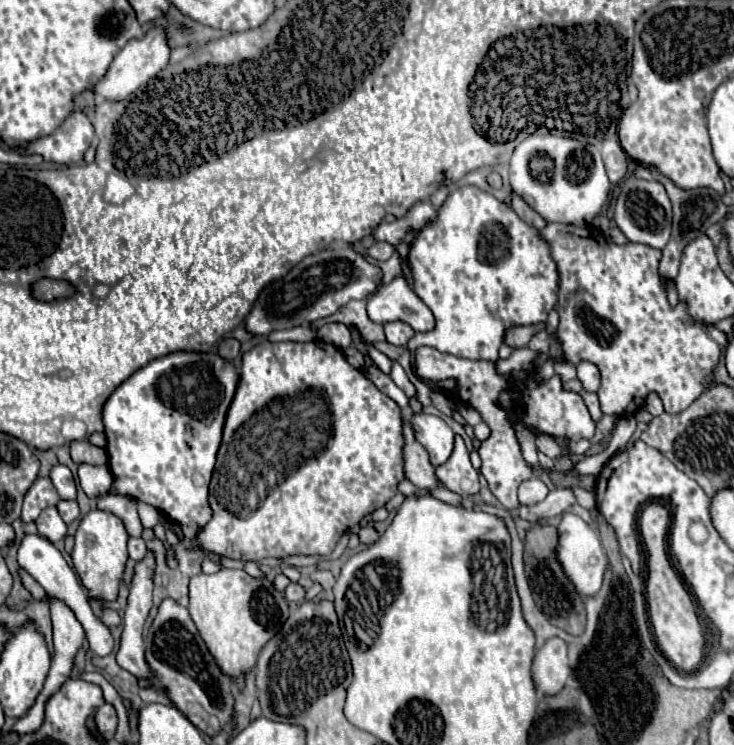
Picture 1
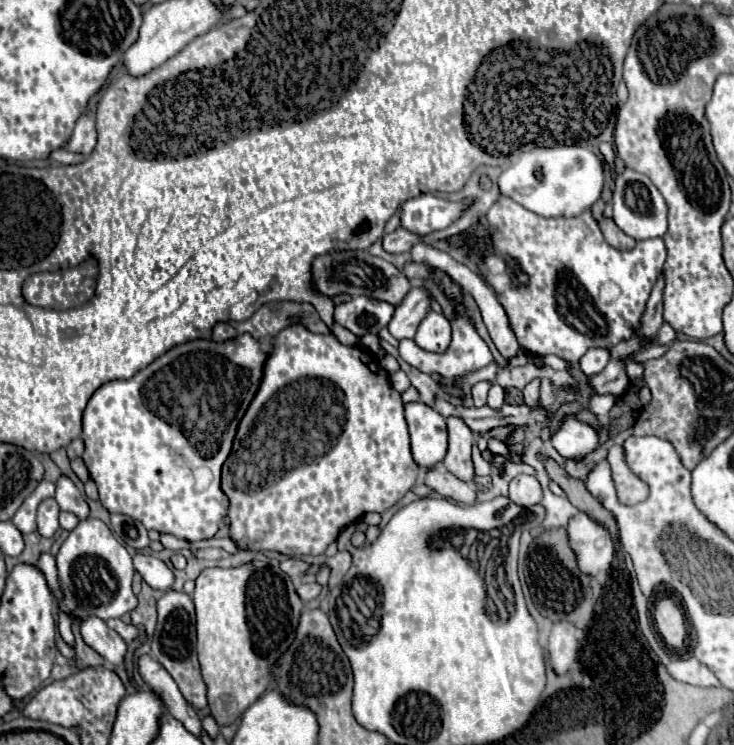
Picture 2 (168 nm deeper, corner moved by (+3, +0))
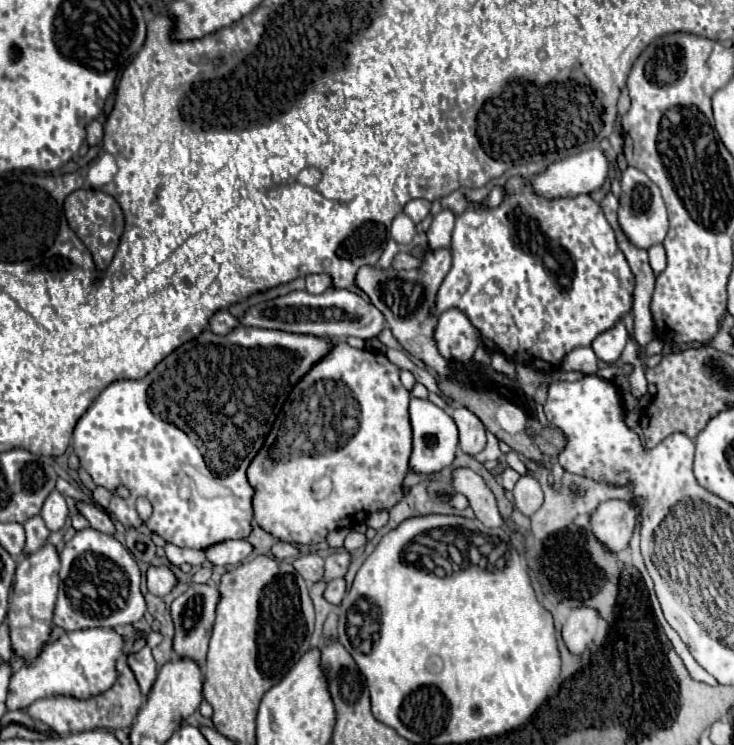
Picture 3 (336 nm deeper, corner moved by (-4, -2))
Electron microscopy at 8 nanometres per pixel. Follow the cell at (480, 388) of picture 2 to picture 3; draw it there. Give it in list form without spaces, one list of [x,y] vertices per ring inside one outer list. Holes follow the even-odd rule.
[[[454,407],[450,415],[460,431],[460,449],[468,455],[480,453],[486,445],[486,429],[482,421],[466,407]]]

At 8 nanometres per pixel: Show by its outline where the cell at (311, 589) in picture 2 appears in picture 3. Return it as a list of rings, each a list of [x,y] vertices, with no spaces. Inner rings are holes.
[[[332,579],[328,585],[326,585],[326,591],[324,591],[324,599],[332,605],[340,605],[342,597],[346,593],[346,583],[344,579]]]

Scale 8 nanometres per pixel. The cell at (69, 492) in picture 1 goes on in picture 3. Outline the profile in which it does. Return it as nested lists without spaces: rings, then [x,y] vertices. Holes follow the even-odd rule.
[[[76,501],[76,509],[78,509],[78,513],[80,513],[82,517],[86,517],[86,519],[90,521],[90,525],[92,525],[94,529],[104,531],[104,533],[110,533],[110,535],[114,533],[114,525],[112,525],[110,517],[108,517],[102,509],[98,509],[96,505],[86,503],[86,501]]]

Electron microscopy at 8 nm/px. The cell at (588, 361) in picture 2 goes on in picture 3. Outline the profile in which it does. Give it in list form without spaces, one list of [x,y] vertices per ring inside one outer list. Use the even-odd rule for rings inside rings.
[[[620,321],[618,325],[614,325],[614,329],[598,335],[594,341],[592,341],[592,349],[596,353],[596,357],[604,363],[614,363],[620,359],[622,351],[624,351],[624,345],[628,341],[628,333],[624,329],[624,323]]]

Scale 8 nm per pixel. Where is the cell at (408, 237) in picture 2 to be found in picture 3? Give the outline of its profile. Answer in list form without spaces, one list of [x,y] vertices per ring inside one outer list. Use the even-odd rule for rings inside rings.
[[[444,209],[442,213],[438,213],[438,217],[432,219],[432,225],[428,229],[428,245],[430,245],[430,249],[448,247],[450,237],[452,237],[452,229],[454,229],[454,213]]]

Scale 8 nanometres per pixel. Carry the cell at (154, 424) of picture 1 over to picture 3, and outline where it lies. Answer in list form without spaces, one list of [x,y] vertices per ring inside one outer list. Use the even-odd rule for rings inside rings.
[[[236,327],[232,333],[228,335],[216,335],[212,331],[204,331],[202,335],[198,335],[196,339],[184,343],[182,347],[178,347],[174,353],[170,353],[164,361],[160,361],[156,365],[154,371],[150,371],[144,379],[138,381],[114,381],[110,383],[96,399],[94,403],[88,407],[88,411],[78,419],[78,425],[74,429],[74,439],[72,439],[72,447],[76,451],[76,455],[80,457],[80,465],[90,473],[90,477],[94,479],[96,485],[114,491],[116,487],[124,485],[130,495],[128,497],[112,497],[108,509],[112,511],[112,515],[124,525],[124,527],[140,527],[142,519],[136,511],[136,499],[138,497],[146,497],[152,503],[152,515],[146,521],[146,527],[150,531],[154,531],[156,535],[160,535],[164,541],[174,543],[178,547],[192,547],[192,549],[206,549],[210,545],[228,541],[228,539],[246,539],[250,535],[250,523],[252,523],[252,495],[254,489],[250,489],[248,481],[246,481],[246,465],[254,459],[254,453],[258,453],[258,449],[262,447],[264,437],[268,435],[274,417],[278,415],[278,411],[282,409],[282,401],[286,401],[294,381],[298,381],[298,377],[302,377],[302,373],[306,373],[306,369],[310,369],[310,365],[314,365],[314,361],[320,361],[328,351],[330,351],[332,341],[330,339],[318,339],[318,337],[302,337],[296,333],[282,333],[282,331],[272,331],[272,329],[250,329],[250,327]]]

